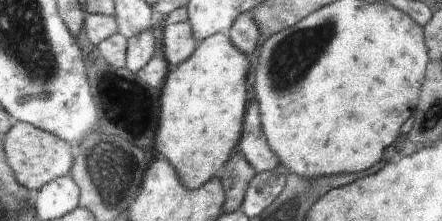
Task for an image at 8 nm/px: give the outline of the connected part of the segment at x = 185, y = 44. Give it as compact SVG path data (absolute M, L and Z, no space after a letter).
M188 21L164 27L163 47L170 71L191 58L196 46L192 24Z

